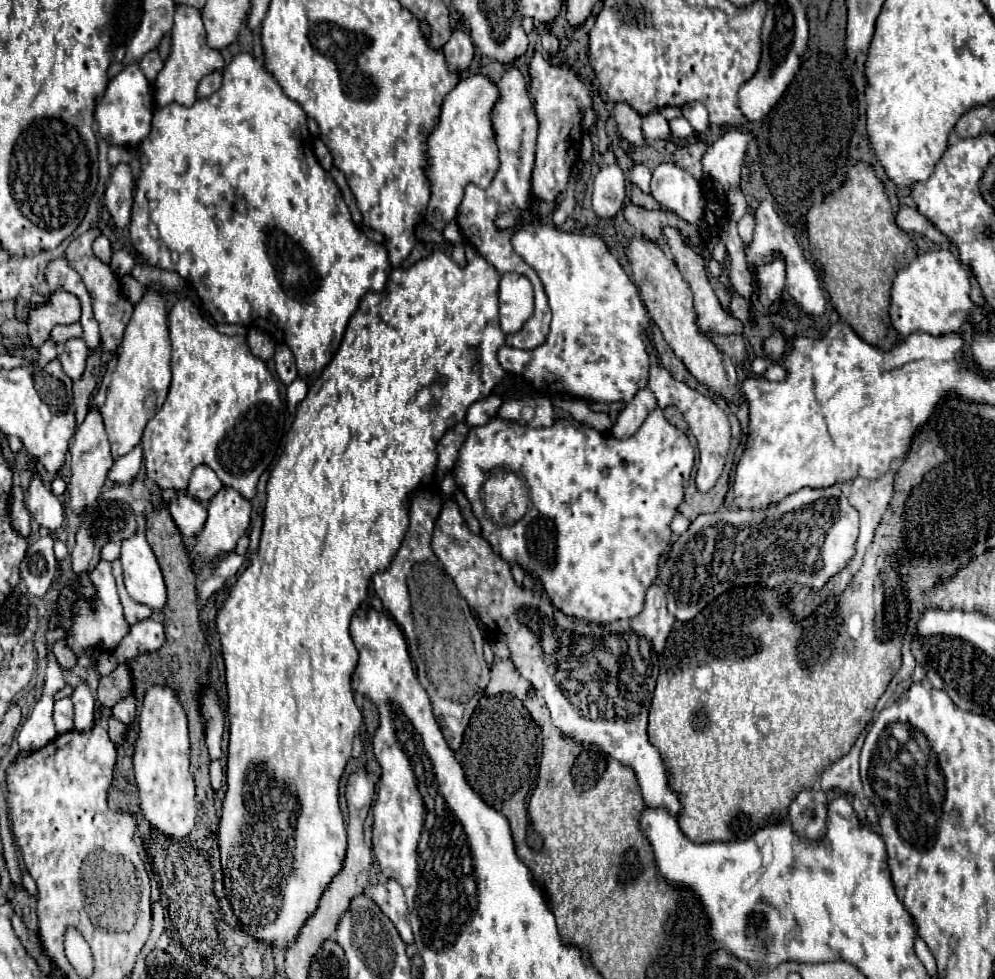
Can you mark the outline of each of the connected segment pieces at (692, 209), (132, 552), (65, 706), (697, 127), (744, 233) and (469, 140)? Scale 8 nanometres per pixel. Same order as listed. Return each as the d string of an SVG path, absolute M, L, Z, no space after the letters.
M659 164L653 172L651 194L661 208L675 212L687 222L697 220L705 212L701 184L677 164Z
M137 532L135 536L123 540L119 560L123 562L125 588L129 596L135 602L145 604L157 612L163 610L167 604L165 584L163 584L161 568L157 564L151 546L145 540L145 534Z
M71 698L55 700L53 720L55 720L55 728L57 728L59 734L73 730L73 704L71 704Z
M687 104L681 108L683 116L689 120L689 124L693 126L695 132L707 132L709 130L709 114L707 108L703 104Z
M747 210L745 212L745 216L737 222L737 226L739 226L739 232L741 232L741 238L745 240L745 244L751 240L751 236L753 236L753 214L751 214L751 210Z
M471 76L461 80L445 98L441 104L441 114L439 114L439 124L427 134L427 162L423 166L423 172L431 184L431 200L427 204L427 222L435 230L443 230L447 222L455 220L457 208L463 200L463 190L467 184L477 184L481 188L487 188L499 168L499 158L497 158L497 144L493 138L491 130L491 108L497 102L497 86L487 78L487 76Z

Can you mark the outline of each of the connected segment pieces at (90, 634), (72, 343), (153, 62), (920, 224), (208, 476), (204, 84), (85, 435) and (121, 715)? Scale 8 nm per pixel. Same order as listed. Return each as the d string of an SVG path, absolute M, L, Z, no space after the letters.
M101 560L97 564L97 568L89 574L89 578L97 588L97 598L93 602L79 600L77 604L73 604L75 622L73 622L71 634L67 634L67 642L69 642L69 646L75 654L81 654L89 646L101 646L103 650L113 652L115 646L119 644L119 640L129 632L129 624L123 618L123 608L121 608L121 602L119 602L119 596L117 596L115 578L113 578L113 572L111 572L111 562Z
M73 338L73 340L67 340L63 346L61 346L61 352L59 352L59 360L63 364L63 372L71 378L71 380L79 380L83 370L85 370L85 360L89 356L89 348L85 346L83 338Z
M151 50L151 52L147 52L147 54L141 58L139 66L141 66L143 74L147 76L147 80L153 82L155 76L159 74L159 70L163 68L163 60L159 58L159 52L157 52L157 50Z
M901 208L897 212L897 226L903 228L905 232L917 232L921 236L927 236L929 240L937 244L949 244L949 238L939 232L925 216L921 216L915 208Z
M197 466L191 474L191 480L189 480L189 488L187 492L199 500L201 504L207 504L217 492L219 488L223 488L221 480L215 476L215 472L209 468L209 466Z
M213 72L213 74L205 76L205 78L199 82L197 98L207 98L207 96L211 96L213 92L217 92L219 88L221 88L221 72Z
M89 410L85 422L77 428L73 440L71 440L71 476L69 476L69 506L73 510L73 514L83 514L85 508L93 506L99 496L101 496L101 488L107 480L107 472L111 470L113 458L109 452L109 442L107 442L107 434L101 422L99 412Z
M129 694L125 700L121 700L115 708L113 708L113 716L125 724L129 724L135 716L135 696Z

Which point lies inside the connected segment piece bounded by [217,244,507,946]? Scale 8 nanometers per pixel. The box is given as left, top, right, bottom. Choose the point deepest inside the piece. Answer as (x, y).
(337, 508)

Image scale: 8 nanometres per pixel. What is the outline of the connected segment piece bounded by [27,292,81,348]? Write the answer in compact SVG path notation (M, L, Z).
M51 292L45 304L29 306L27 314L29 314L29 320L27 320L29 338L39 348L49 338L53 326L79 322L81 306L79 306L79 300L69 292Z

